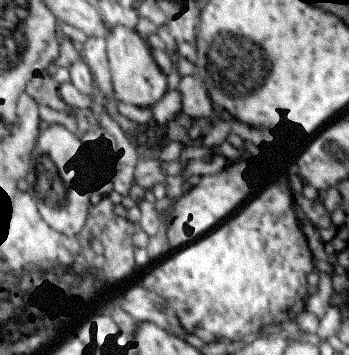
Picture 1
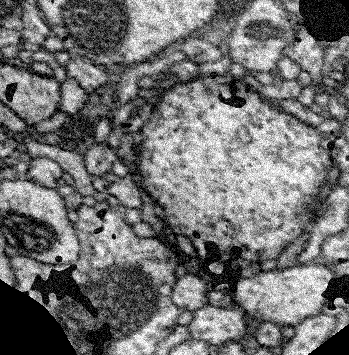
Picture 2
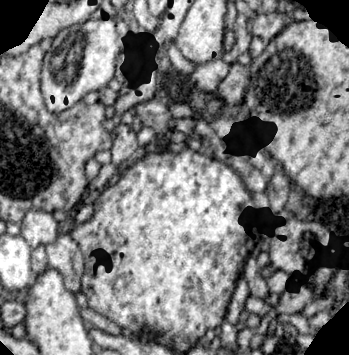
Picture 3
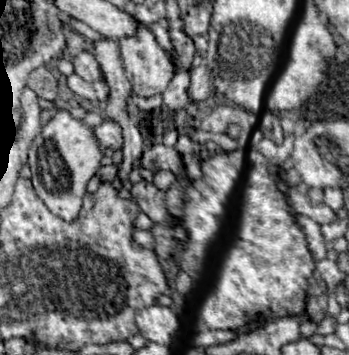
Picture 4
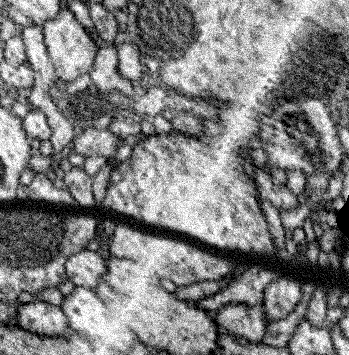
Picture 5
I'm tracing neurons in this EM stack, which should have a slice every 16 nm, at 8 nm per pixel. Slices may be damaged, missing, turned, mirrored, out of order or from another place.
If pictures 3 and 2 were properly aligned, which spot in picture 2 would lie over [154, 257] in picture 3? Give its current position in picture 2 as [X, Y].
[241, 184]

